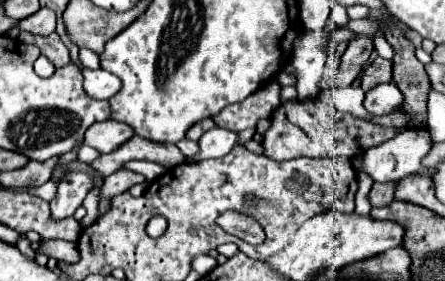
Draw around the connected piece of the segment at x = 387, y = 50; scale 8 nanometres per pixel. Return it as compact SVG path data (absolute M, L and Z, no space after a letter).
M380 35L374 39L374 45L376 45L376 53L378 53L380 57L384 57L384 59L392 59L392 57L394 57L392 45L390 45L388 41L382 41Z

